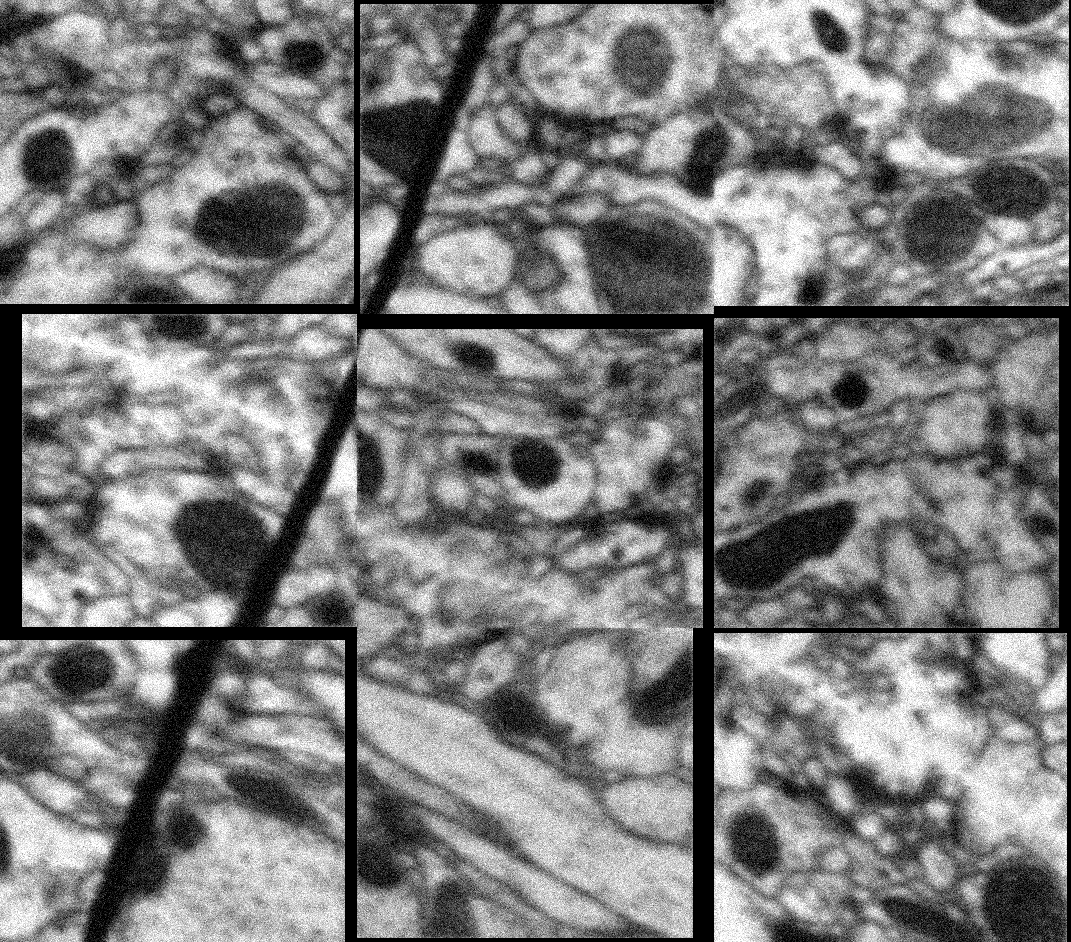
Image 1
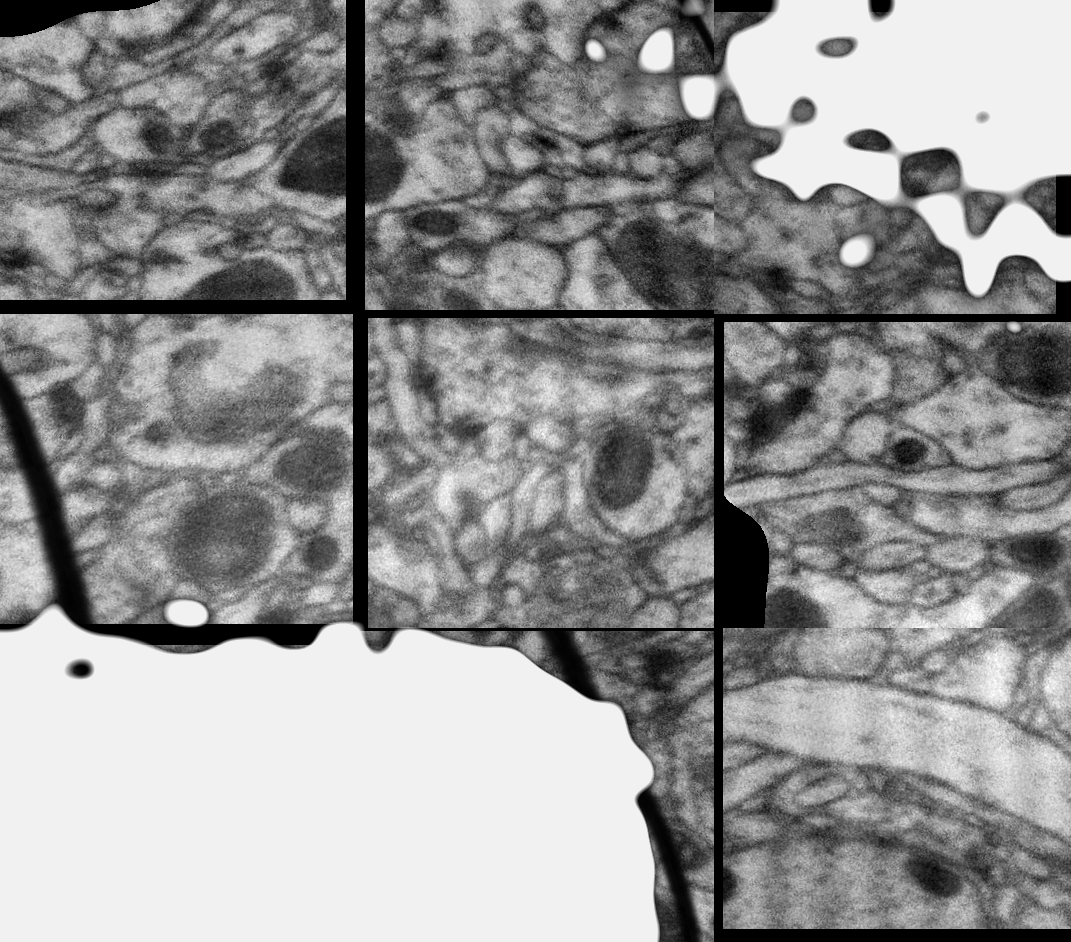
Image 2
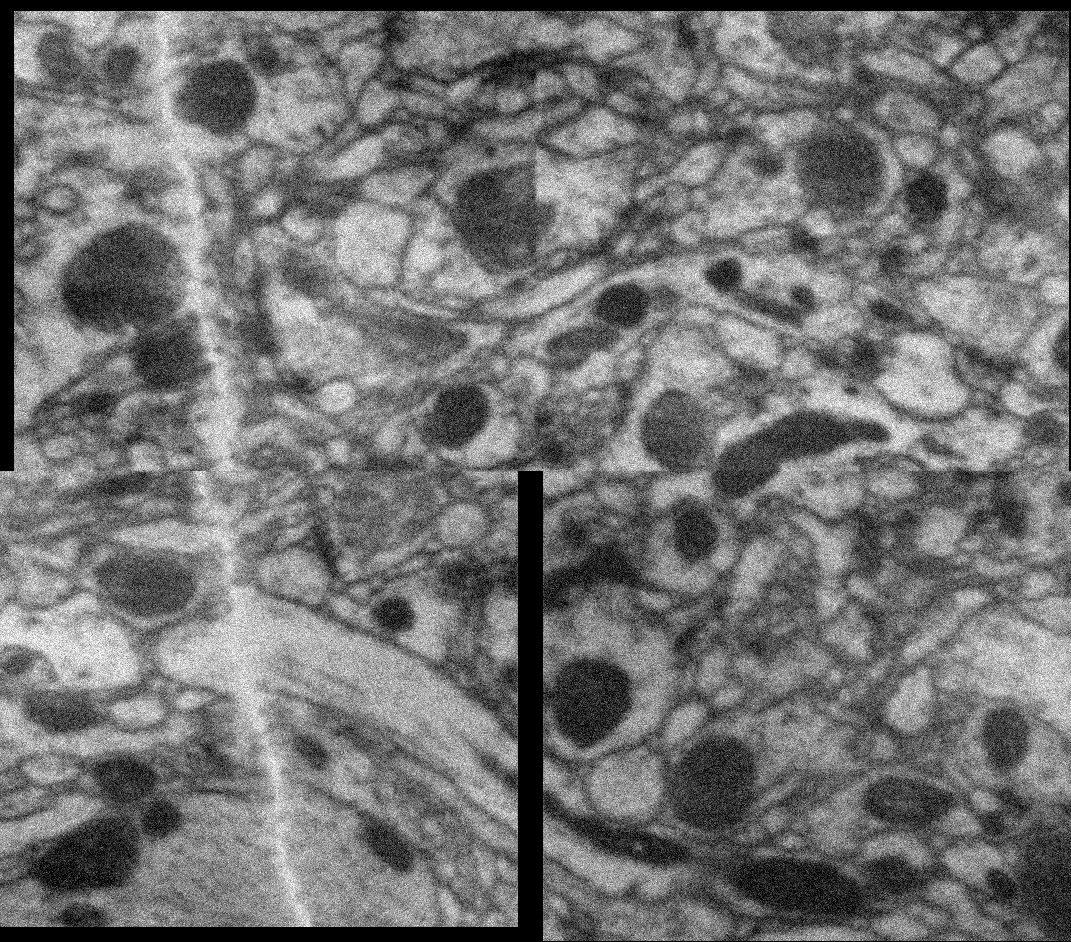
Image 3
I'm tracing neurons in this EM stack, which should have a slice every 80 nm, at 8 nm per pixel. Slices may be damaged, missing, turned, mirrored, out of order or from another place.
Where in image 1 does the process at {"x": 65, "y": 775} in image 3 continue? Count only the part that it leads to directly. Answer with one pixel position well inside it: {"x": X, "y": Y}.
{"x": 121, "y": 790}

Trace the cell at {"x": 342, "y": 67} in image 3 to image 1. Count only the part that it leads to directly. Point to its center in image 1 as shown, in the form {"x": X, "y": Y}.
{"x": 487, "y": 137}

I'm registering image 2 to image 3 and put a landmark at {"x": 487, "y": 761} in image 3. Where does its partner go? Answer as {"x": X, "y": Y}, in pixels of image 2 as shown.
{"x": 1043, "y": 788}

